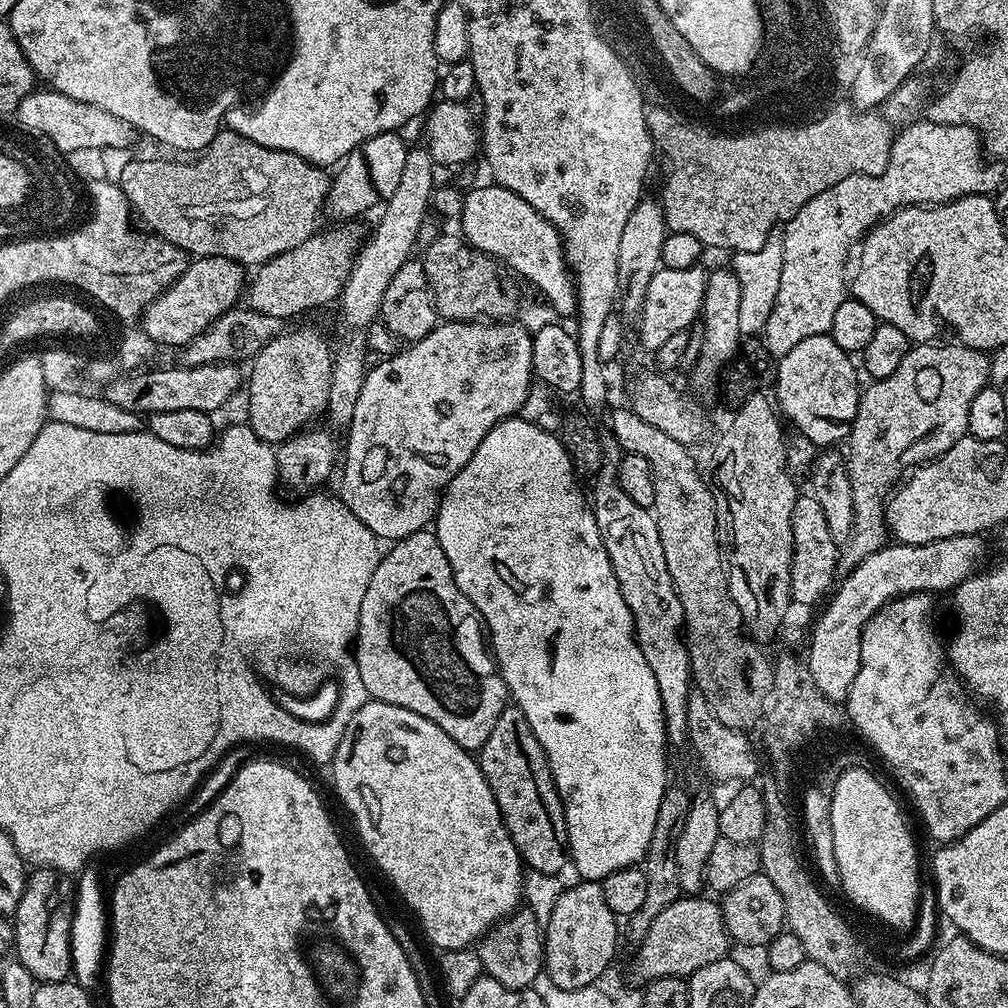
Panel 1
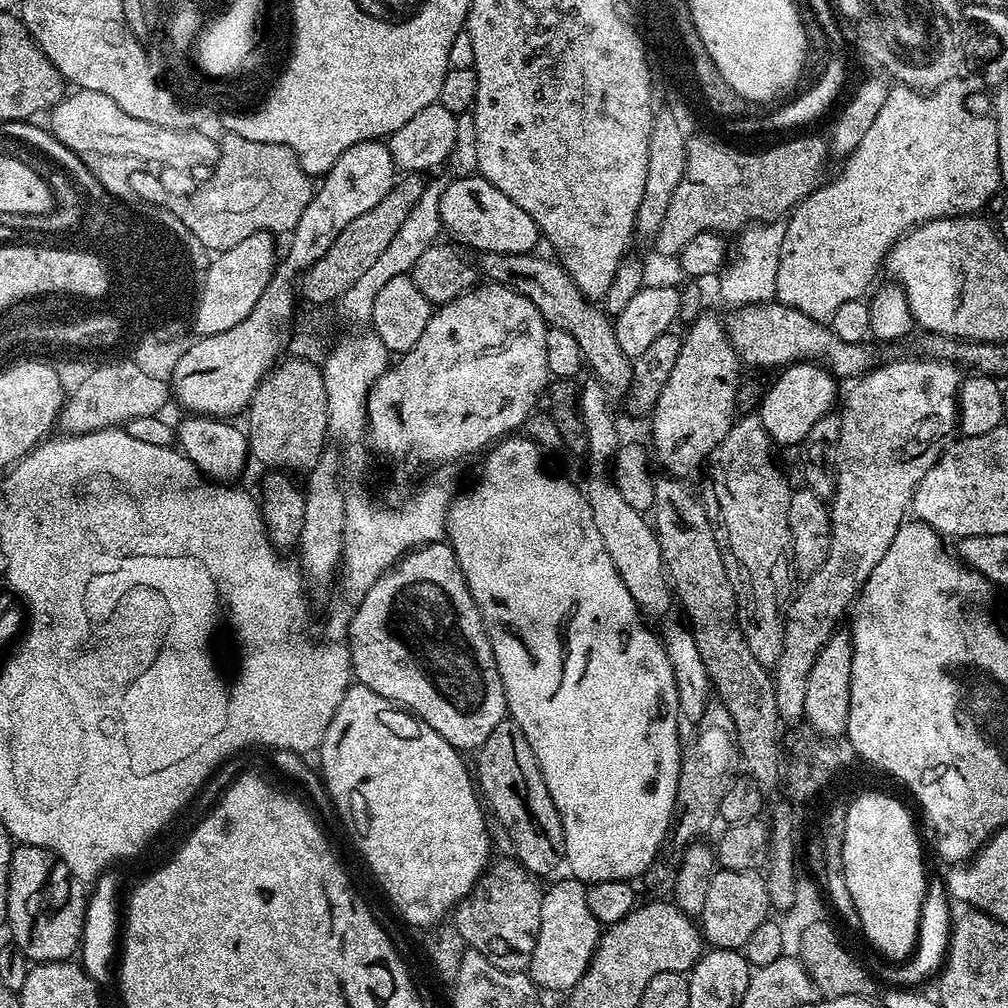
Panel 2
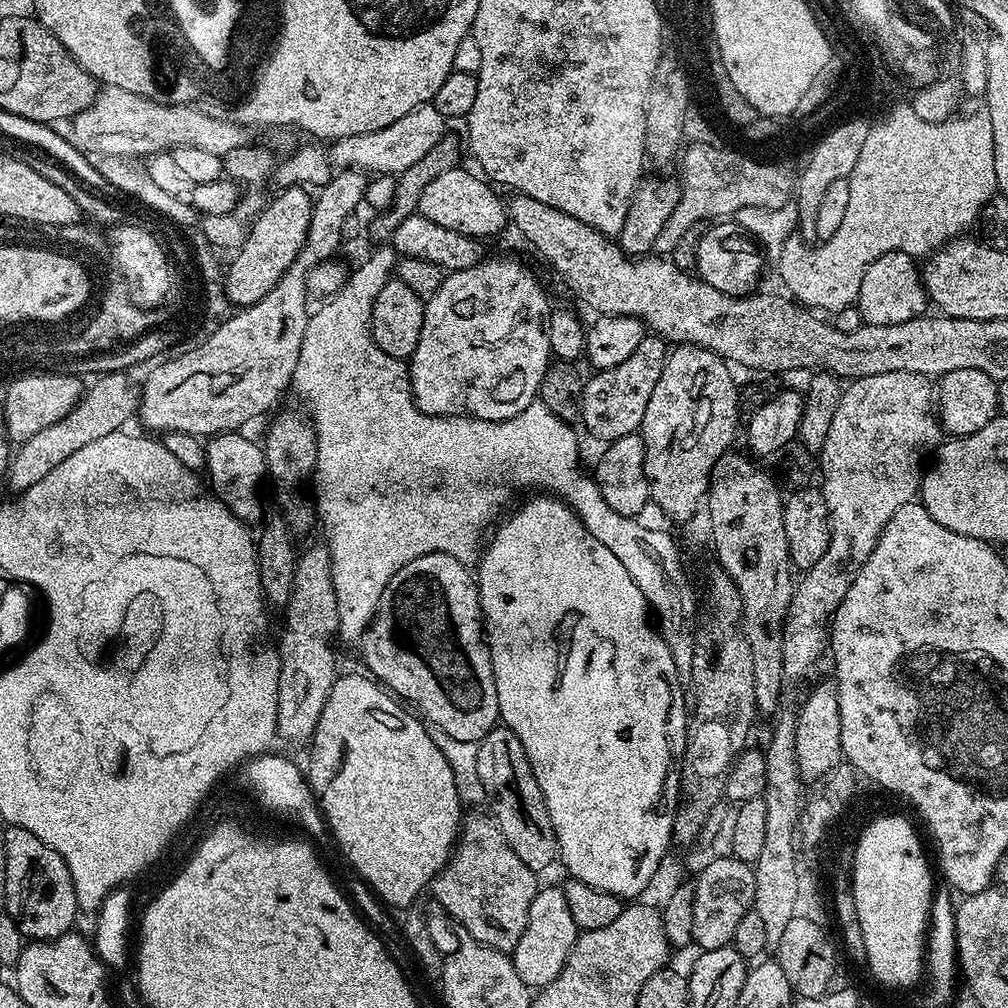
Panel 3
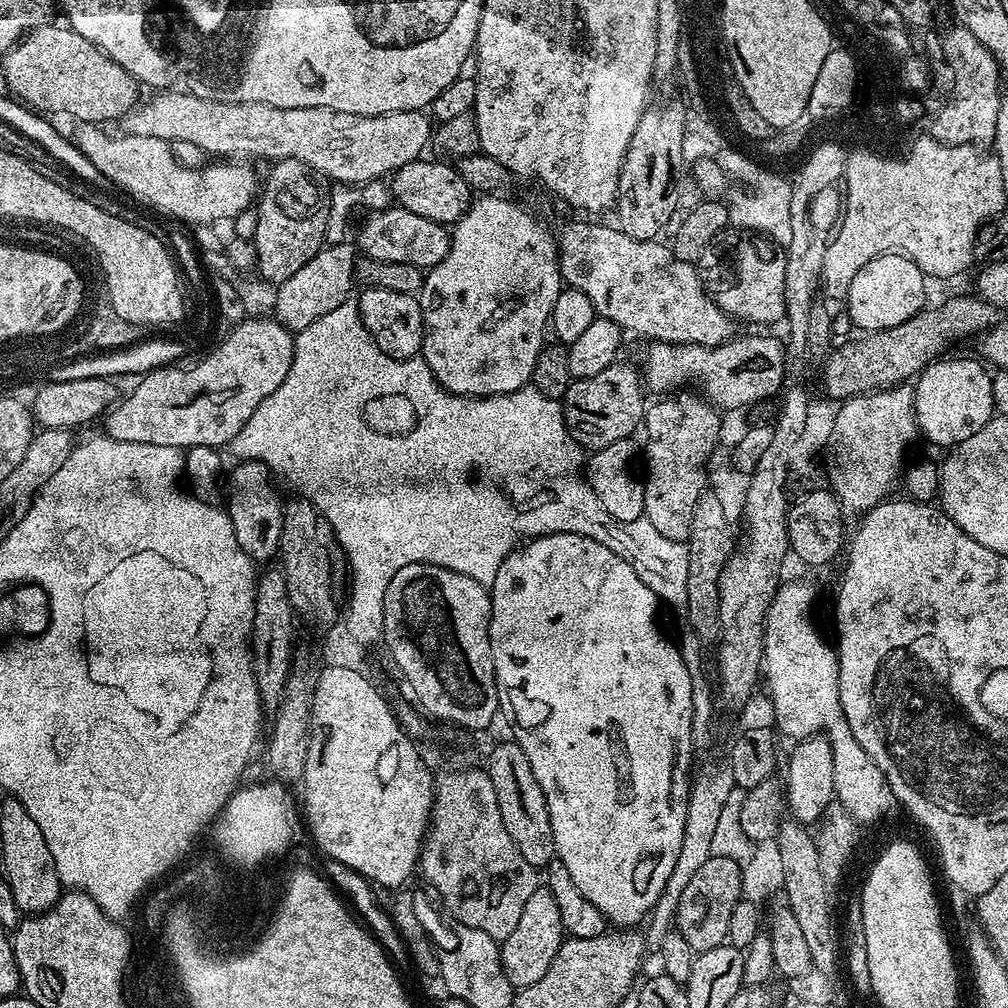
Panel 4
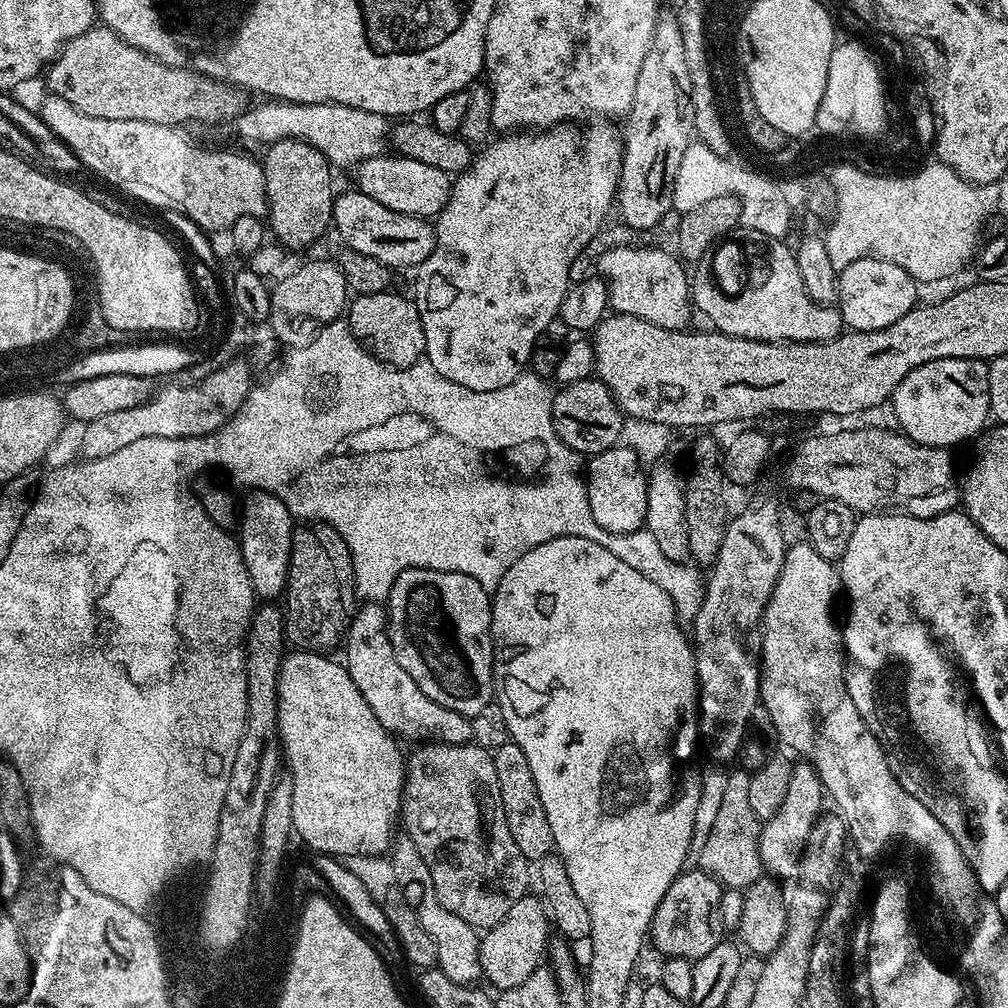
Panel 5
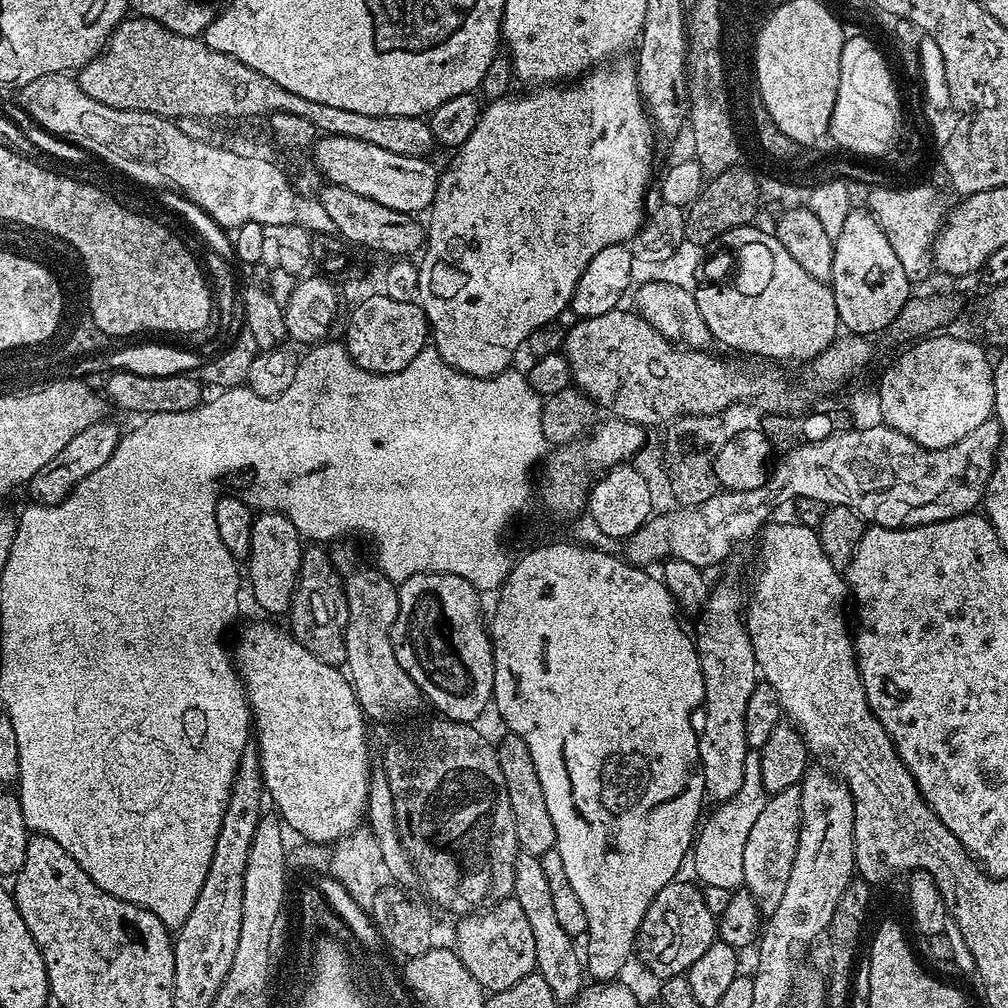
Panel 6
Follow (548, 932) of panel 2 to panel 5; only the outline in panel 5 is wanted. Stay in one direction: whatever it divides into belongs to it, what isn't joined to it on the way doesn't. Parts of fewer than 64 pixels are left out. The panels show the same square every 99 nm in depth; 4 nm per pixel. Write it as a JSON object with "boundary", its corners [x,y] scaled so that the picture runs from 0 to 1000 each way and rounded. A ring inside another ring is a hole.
{"boundary":[[[525,887],[510,895],[503,911],[494,919],[483,922],[476,930],[476,963],[479,971],[484,971],[492,982],[509,980],[522,974],[522,970],[537,959],[545,943],[546,909],[539,892],[531,888]]]}

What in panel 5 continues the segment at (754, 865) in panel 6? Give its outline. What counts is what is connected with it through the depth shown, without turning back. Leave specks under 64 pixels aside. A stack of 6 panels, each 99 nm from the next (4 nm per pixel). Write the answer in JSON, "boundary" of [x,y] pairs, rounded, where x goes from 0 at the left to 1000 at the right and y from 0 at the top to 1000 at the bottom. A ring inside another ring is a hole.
{"boundary":[[[801,756],[787,757],[780,792],[773,801],[772,808],[757,814],[754,829],[751,831],[751,847],[754,849],[759,866],[770,871],[789,870],[793,866],[794,850],[798,848],[798,841],[802,838],[806,821],[815,808],[813,801],[816,798],[819,798],[819,787],[806,759]]]}

